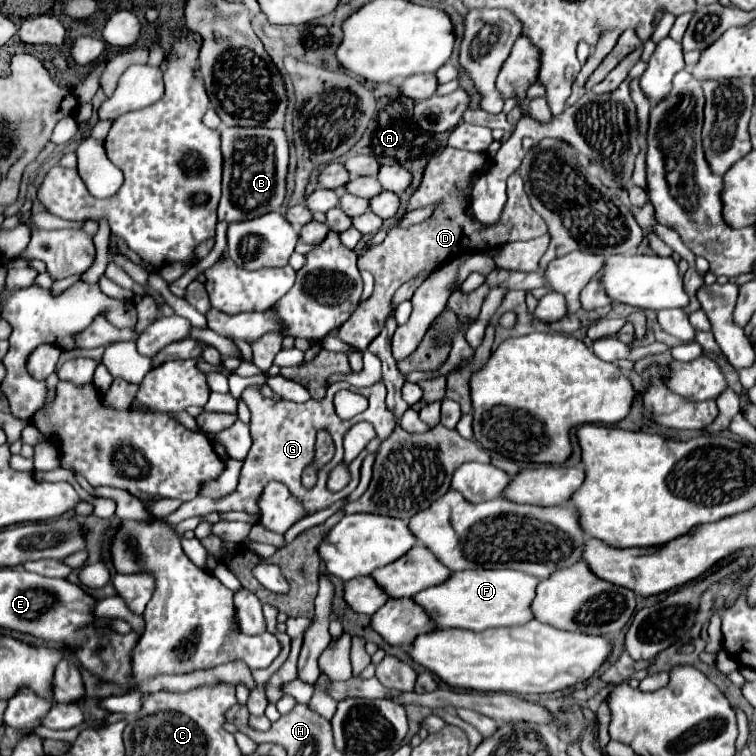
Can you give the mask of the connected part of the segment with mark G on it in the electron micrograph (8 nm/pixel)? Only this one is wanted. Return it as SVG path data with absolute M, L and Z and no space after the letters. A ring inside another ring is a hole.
M337 381L333 385L329 385L327 389L327 397L323 401L315 401L315 399L309 399L307 403L293 403L293 401L273 401L273 399L265 399L259 391L257 391L257 385L251 385L243 391L243 401L247 403L249 411L251 411L251 437L253 437L253 445L249 449L249 455L243 463L243 469L241 469L241 477L239 477L239 485L235 489L233 495L229 497L223 497L223 501L219 503L213 503L209 497L195 497L190 501L184 502L177 511L173 511L171 515L167 517L155 517L151 515L139 499L131 497L127 491L121 491L121 489L115 489L115 487L95 487L95 495L97 497L109 497L117 503L117 517L119 519L131 519L131 521L153 521L153 519L161 519L165 525L177 525L179 521L187 519L187 517L203 517L212 512L230 512L230 511L244 511L249 514L260 515L260 510L257 505L263 489L269 485L269 481L281 481L287 485L287 489L291 491L293 497L297 497L297 501L305 507L305 513L307 515L313 515L321 509L327 509L331 507L335 501L347 497L359 483L359 469L361 469L361 463L367 455L375 453L379 449L379 443L389 437L389 433L395 429L395 417L391 417L391 411L387 409L385 405L385 387L381 383L375 383L371 387L359 387L357 393L365 395L369 399L369 407L365 413L345 421L341 419L337 413L335 413L335 407L333 407L333 395L339 391L339 389L355 389L353 385L345 383L345 381ZM359 421L367 421L375 427L377 431L377 437L373 441L369 441L369 445L351 461L349 469L351 469L351 483L343 489L343 491L337 491L337 493L331 493L327 491L325 483L327 483L327 475L329 471L343 461L343 437L345 433ZM319 429L327 429L331 435L333 435L333 441L335 441L335 457L323 465L317 473L317 485L313 489L303 489L301 487L301 473L307 465L313 463L313 457L315 457L315 435Z

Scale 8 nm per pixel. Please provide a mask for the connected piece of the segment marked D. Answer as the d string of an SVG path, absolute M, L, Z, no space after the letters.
M445 147L429 159L429 163L425 165L419 187L407 201L405 215L415 209L429 207L429 205L439 205L439 207L435 207L431 217L427 217L423 223L417 223L411 227L399 225L405 215L397 217L397 223L391 225L385 241L359 255L357 265L373 273L375 289L369 299L365 299L357 305L355 313L347 319L347 323L341 325L341 329L339 329L341 341L365 351L367 345L381 333L381 329L385 327L385 321L391 317L391 313L393 313L391 299L393 299L395 291L403 283L415 279L417 275L421 275L425 271L439 269L441 265L461 257L467 251L483 253L483 251L491 251L491 249L495 249L503 243L509 243L509 241L529 241L529 239L535 239L535 237L547 233L545 221L533 211L533 207L529 205L529 199L523 193L523 181L521 181L519 173L513 173L507 181L507 203L505 203L505 209L503 209L499 221L493 225L483 225L481 221L475 219L475 215L471 211L469 185L471 185L473 177L483 175L489 169L491 169L491 159L487 157L487 153L471 153L471 151L461 151L455 147Z

